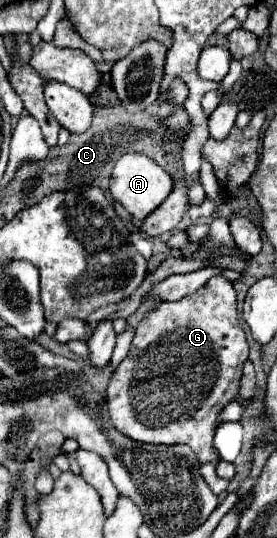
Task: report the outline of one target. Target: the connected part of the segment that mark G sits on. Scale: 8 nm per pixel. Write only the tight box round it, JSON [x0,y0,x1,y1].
[107,277,249,465]

